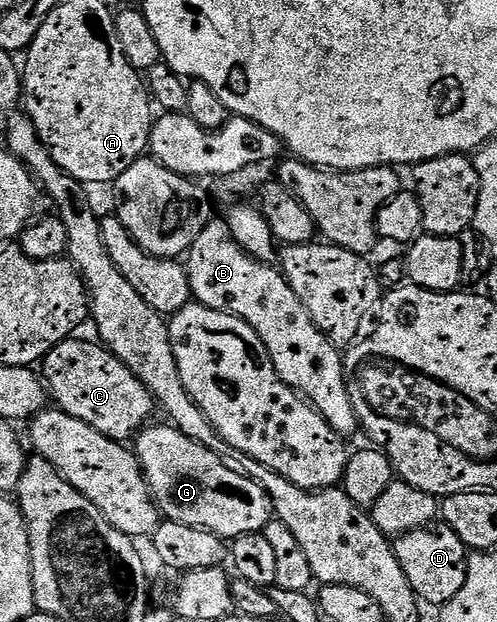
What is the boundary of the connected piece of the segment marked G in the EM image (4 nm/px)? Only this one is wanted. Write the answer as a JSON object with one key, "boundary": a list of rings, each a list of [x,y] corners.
{"boundary":[[[172,424],[154,425],[147,425],[137,435],[136,453],[163,519],[211,530],[223,540],[265,531],[274,518],[274,505],[258,482],[228,468],[208,448],[196,444],[196,440],[188,440]]]}

